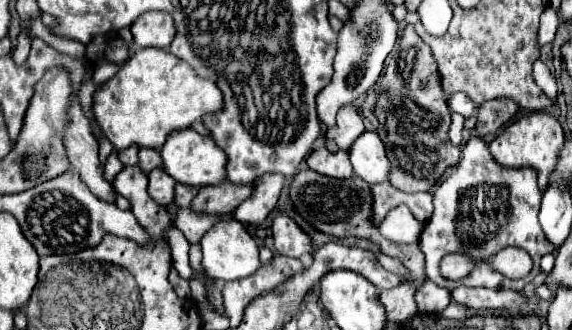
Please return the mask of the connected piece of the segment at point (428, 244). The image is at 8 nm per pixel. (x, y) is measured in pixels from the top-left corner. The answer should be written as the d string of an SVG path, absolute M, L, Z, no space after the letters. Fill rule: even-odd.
M472 135L462 149L462 161L456 165L452 175L444 183L440 183L440 187L434 191L434 213L430 221L424 225L424 231L420 235L420 247L422 253L426 255L428 279L450 291L454 291L460 285L522 291L522 287L528 285L540 273L542 255L554 251L554 247L546 243L546 237L542 235L542 227L538 223L540 201L542 201L542 191L538 187L536 169L502 167L490 155L486 141L482 137ZM508 245L520 247L532 257L534 267L528 277L512 281L492 271L488 265L480 265L460 281L448 281L440 275L440 259L446 253L466 251L474 259L480 259L480 257L490 257L492 253Z

